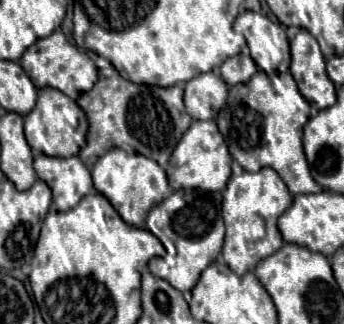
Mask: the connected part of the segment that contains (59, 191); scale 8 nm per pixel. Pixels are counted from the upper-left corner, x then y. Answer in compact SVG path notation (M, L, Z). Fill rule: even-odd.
M35 156L35 172L51 188L53 204L57 210L71 210L79 200L93 190L91 172L79 156Z

